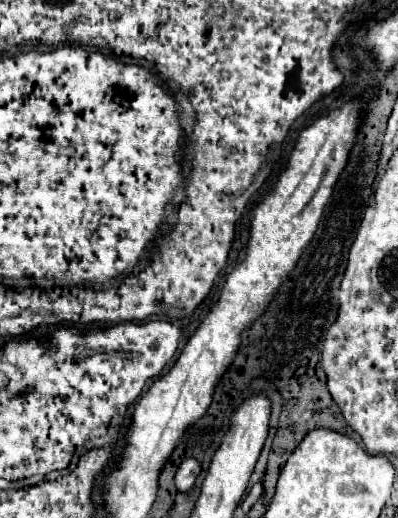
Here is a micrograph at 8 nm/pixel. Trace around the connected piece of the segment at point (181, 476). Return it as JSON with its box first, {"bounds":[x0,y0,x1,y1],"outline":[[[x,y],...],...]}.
{"bounds":[175,458,201,492],"outline":[[[185,458],[179,468],[177,468],[177,474],[175,474],[175,486],[179,492],[187,492],[193,484],[195,484],[195,478],[199,476],[201,472],[201,466],[195,458]]]}

